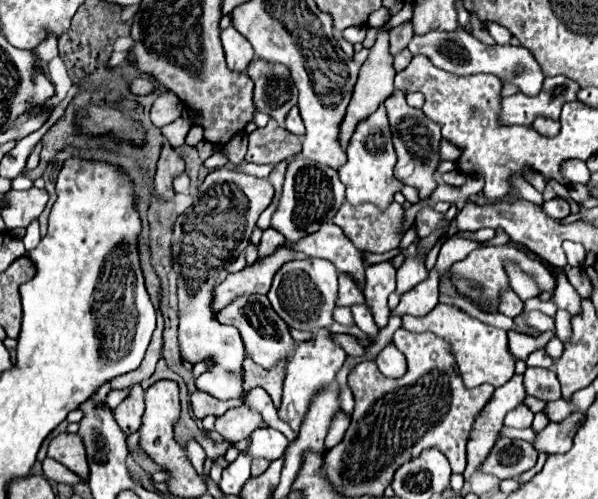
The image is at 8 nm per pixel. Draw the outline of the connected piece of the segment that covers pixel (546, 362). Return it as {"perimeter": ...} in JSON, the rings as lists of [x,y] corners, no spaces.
{"perimeter":[[[536,349],[530,353],[526,365],[534,365],[534,367],[552,367],[552,357],[548,357],[546,349]]]}

